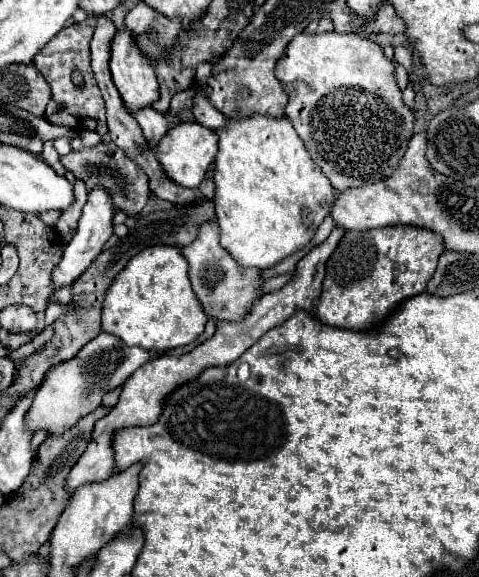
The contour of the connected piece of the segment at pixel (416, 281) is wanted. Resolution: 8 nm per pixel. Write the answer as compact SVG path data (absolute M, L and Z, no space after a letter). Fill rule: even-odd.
M393 225L393 227L377 227L367 231L347 231L327 261L327 275L325 275L323 293L317 305L317 317L323 323L331 327L341 327L341 329L377 327L399 303L425 291L427 281L435 273L437 259L443 251L445 251L445 245L441 235L427 231L423 227Z

